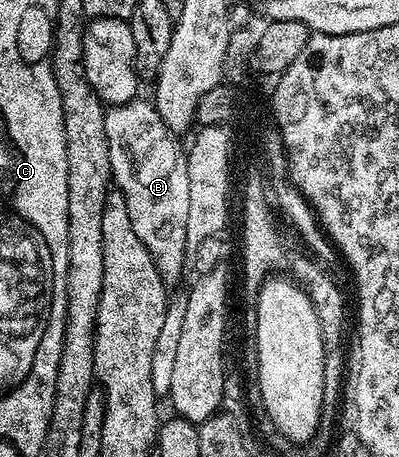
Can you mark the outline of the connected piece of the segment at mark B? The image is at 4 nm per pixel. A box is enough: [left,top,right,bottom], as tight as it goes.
[104,99,190,285]

